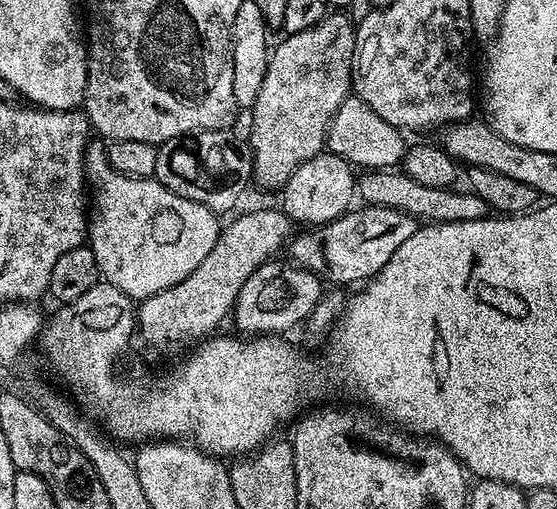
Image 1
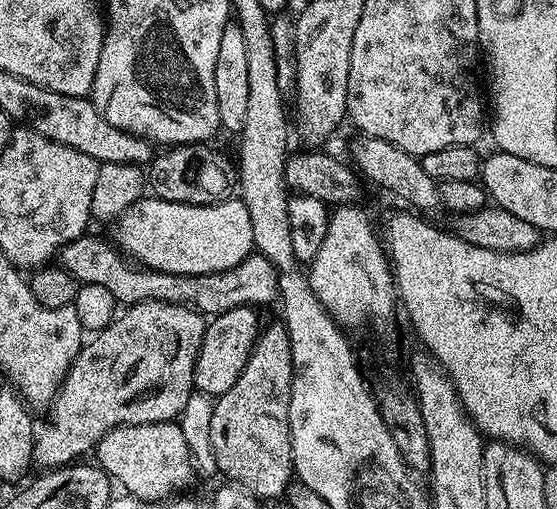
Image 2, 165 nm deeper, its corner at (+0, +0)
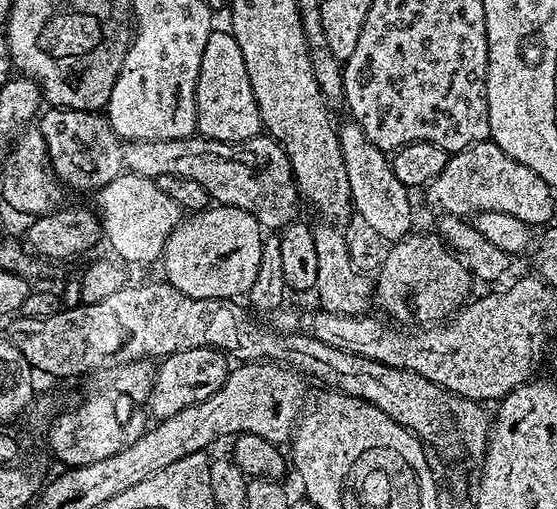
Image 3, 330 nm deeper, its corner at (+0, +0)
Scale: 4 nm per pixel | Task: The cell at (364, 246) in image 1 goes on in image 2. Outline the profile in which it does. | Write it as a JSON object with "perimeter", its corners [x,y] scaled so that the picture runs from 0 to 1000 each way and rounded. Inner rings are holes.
{"perimeter":[[[153,460],[108,489],[106,525],[124,534],[145,560],[190,562],[206,585],[210,599],[253,597],[255,593],[298,593],[327,597],[359,615],[368,625],[397,621],[406,609],[469,601],[497,587],[503,580],[503,538],[496,525],[470,501],[443,503],[427,523],[377,538],[305,538],[291,530],[260,527],[217,495],[199,470],[185,472],[180,464]]]}

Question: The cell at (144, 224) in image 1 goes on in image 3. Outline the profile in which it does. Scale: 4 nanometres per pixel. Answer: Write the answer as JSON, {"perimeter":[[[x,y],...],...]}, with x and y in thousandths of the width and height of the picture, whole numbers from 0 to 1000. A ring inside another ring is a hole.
{"perimeter":[[[375,405],[363,417],[325,430],[323,442],[305,460],[294,485],[291,521],[300,556],[311,558],[327,578],[341,585],[391,585],[415,589],[436,583],[449,570],[456,546],[463,538],[463,507],[467,505],[467,473],[470,450],[467,438],[442,413]]]}

